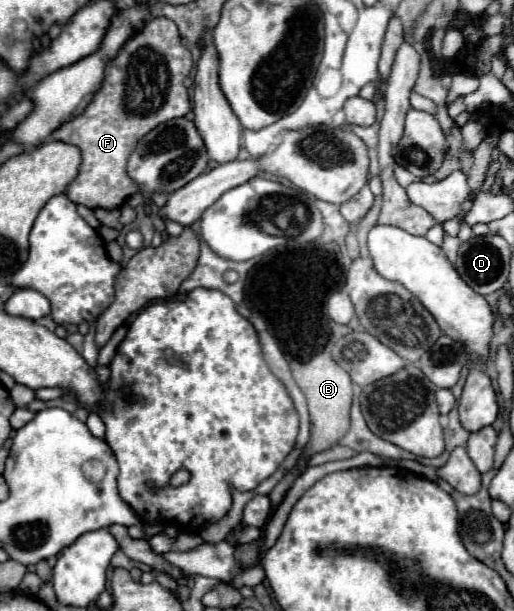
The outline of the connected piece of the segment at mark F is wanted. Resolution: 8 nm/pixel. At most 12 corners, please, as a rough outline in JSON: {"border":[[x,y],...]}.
{"border":[[150,16],[88,108],[50,134],[82,150],[74,204],[120,208],[130,152],[190,110],[192,54]]}

